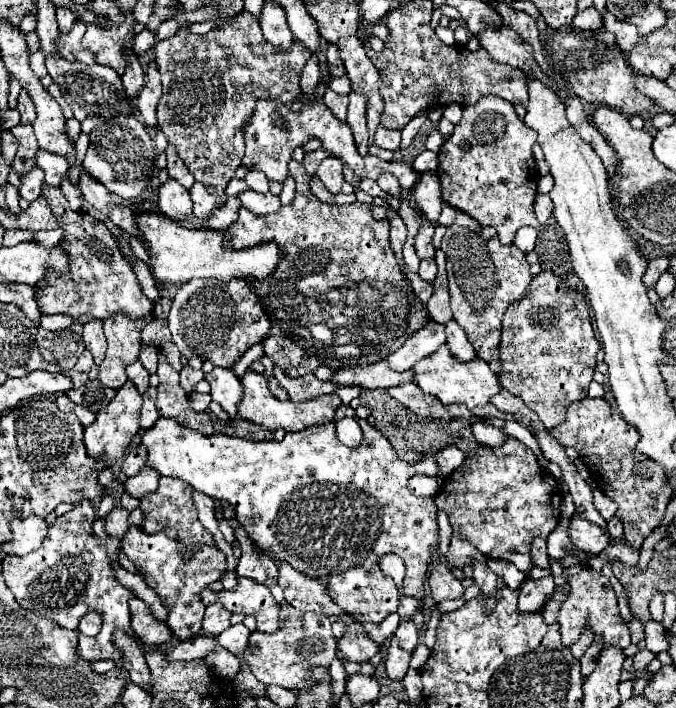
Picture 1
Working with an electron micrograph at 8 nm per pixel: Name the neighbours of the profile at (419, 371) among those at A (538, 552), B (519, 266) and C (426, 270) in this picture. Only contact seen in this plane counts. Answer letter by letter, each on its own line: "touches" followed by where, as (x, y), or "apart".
A: apart
B: touches (488, 364)
C: apart

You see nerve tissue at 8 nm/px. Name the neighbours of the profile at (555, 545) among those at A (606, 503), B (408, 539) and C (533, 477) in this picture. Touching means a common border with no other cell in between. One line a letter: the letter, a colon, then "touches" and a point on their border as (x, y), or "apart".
A: apart
B: apart
C: touches (553, 530)

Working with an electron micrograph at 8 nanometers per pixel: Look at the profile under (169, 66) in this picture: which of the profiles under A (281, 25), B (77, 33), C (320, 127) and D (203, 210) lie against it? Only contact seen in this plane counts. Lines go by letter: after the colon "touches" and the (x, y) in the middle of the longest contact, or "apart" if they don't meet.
A: touches (269, 41)
B: apart
C: touches (253, 114)
D: touches (205, 188)

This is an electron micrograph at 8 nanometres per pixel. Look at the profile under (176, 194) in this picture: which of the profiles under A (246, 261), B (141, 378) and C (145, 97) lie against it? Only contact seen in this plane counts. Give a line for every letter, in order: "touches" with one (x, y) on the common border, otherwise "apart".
A: touches (166, 216)
B: apart
C: apart

